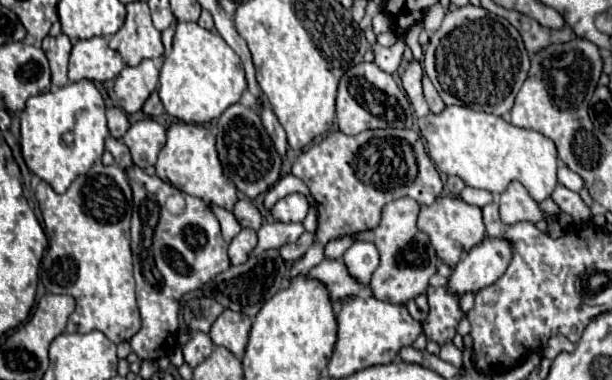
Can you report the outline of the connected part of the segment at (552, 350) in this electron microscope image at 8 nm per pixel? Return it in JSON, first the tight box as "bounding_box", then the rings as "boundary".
{"bounding_box":[543,335,575,361],"boundary":[[[557,335],[557,337],[551,337],[551,339],[549,339],[549,343],[547,343],[545,349],[543,349],[543,355],[553,361],[553,359],[555,359],[559,353],[563,353],[563,351],[573,353],[573,351],[575,351],[575,345],[573,345],[567,337]]]}

